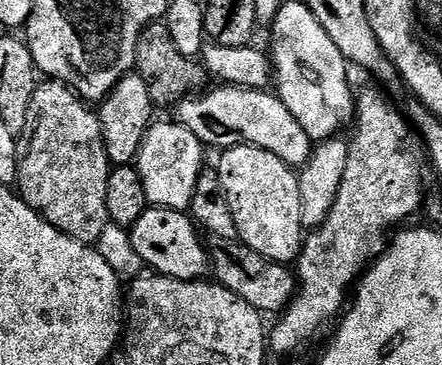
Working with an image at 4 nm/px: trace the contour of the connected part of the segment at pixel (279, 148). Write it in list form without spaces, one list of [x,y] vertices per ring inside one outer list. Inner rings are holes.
[[[215,85],[212,91],[206,91],[192,93],[179,100],[174,108],[174,118],[188,127],[208,148],[226,149],[246,144],[274,153],[293,169],[307,163],[313,150],[313,140],[297,124],[296,118],[279,100],[278,94],[257,87],[230,85]]]

